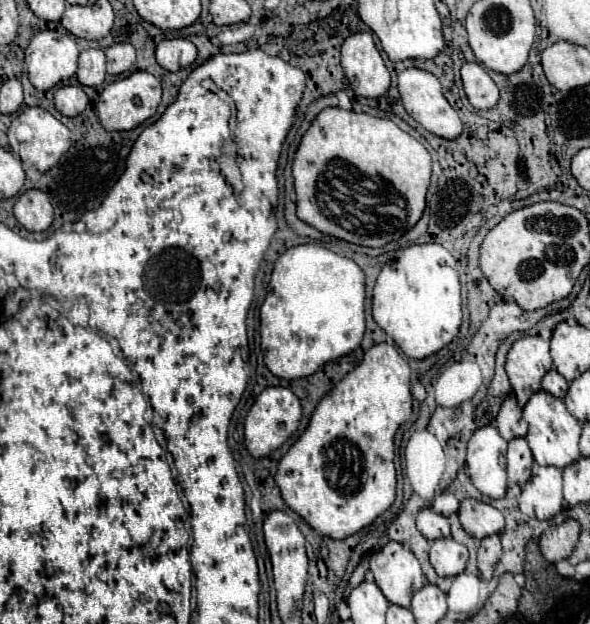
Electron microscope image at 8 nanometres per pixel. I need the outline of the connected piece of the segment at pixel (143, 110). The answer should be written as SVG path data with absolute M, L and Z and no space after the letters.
M134 72L122 80L116 80L104 88L96 102L96 112L100 118L100 124L106 130L132 130L146 122L158 108L162 98L160 80L154 78L150 72Z

